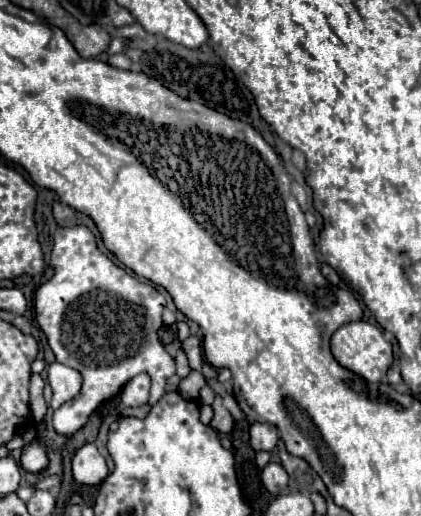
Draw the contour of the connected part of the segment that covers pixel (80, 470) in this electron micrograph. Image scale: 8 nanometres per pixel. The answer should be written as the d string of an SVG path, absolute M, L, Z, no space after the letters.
M95 444L81 446L73 456L73 480L77 486L99 486L107 478L109 470L105 458Z

